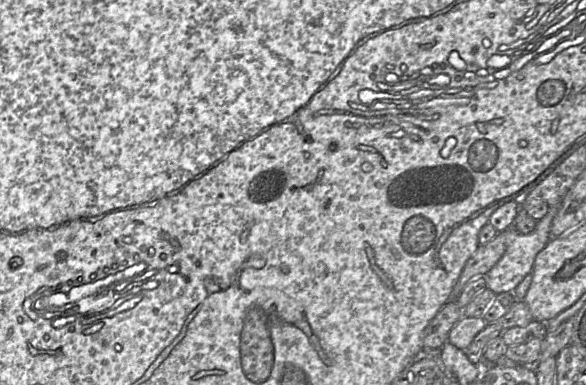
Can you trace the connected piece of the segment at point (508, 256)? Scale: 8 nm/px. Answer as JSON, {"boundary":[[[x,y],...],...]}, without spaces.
{"boundary":[[[549,207],[546,215],[537,221],[535,229],[529,234],[518,233],[512,226],[503,231],[507,232],[506,250],[499,261],[485,274],[486,288],[495,294],[513,292],[521,280],[528,273],[532,273],[536,255],[550,240],[550,228],[558,208],[559,207]]]}

